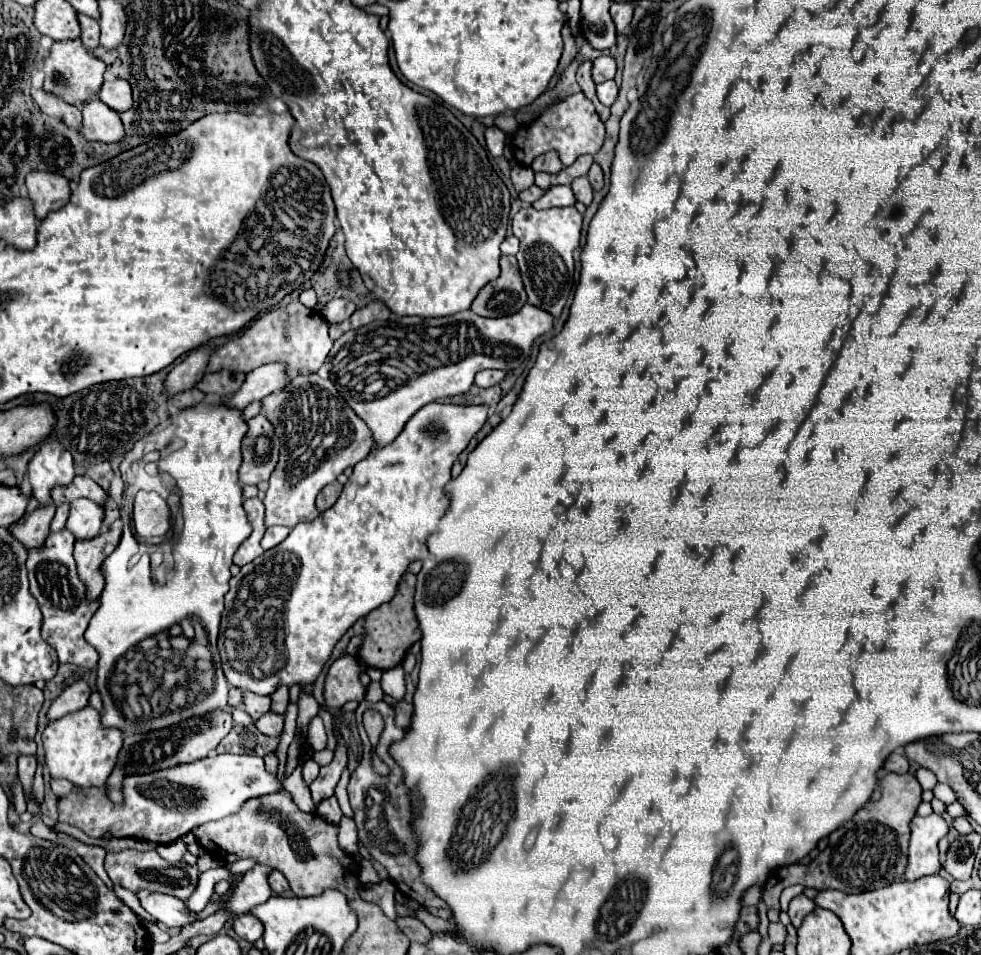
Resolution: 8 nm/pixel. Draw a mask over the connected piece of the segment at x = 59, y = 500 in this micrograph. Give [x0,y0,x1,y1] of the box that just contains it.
[52,475,106,505]

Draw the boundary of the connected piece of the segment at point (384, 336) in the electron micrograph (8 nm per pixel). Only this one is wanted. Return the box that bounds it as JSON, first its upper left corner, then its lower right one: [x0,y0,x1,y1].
[326,305,554,445]

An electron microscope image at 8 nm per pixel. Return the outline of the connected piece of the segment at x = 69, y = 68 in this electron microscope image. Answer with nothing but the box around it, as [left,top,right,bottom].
[44,39,106,105]

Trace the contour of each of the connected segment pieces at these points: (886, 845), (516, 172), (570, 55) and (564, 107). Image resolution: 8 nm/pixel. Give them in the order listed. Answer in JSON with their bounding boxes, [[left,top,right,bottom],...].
[[762,773,922,921],[510,165,534,193],[558,25,578,73],[512,93,606,167]]

